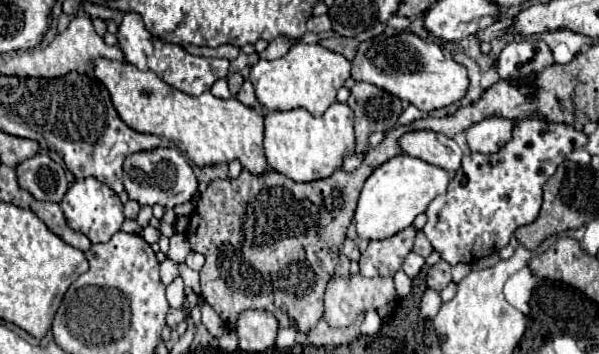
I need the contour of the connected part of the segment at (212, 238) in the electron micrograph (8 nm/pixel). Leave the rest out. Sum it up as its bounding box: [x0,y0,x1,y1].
[187,170,357,332]

